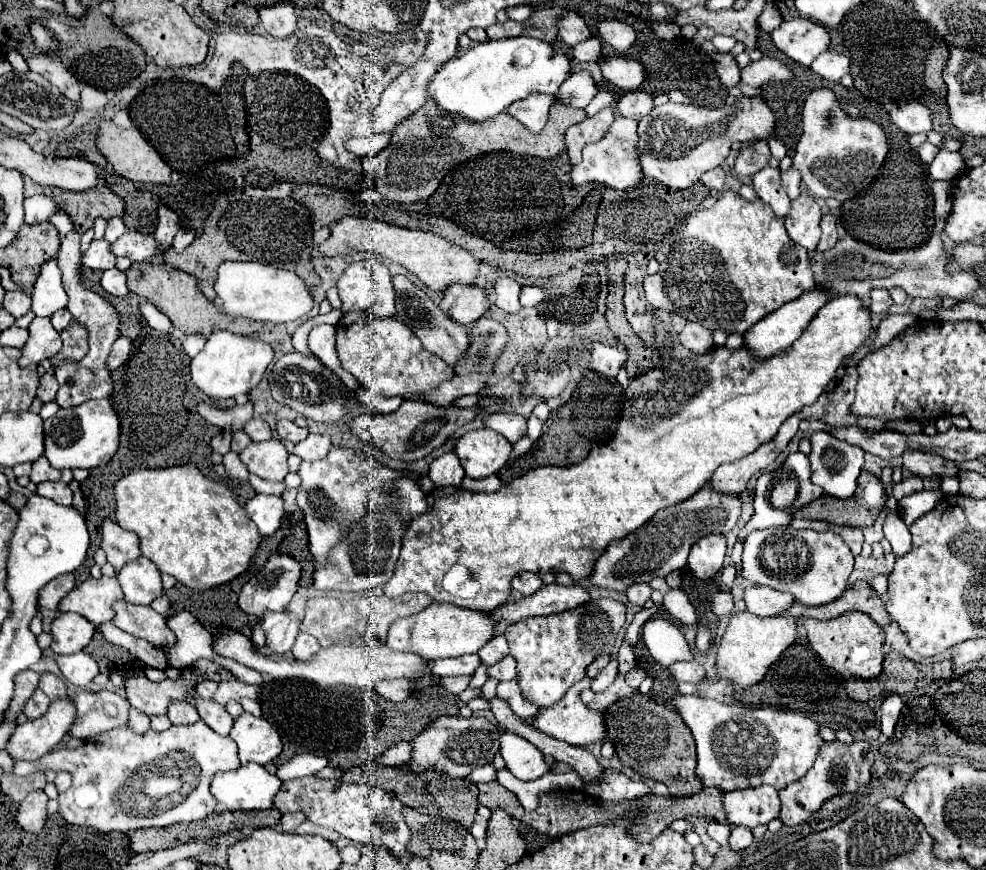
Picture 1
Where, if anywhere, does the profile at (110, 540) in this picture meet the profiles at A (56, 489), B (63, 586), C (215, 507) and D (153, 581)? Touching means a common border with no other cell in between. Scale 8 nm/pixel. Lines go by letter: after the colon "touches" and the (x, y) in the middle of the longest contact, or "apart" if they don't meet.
A: apart
B: apart
C: touches (131, 531)
D: touches (127, 563)

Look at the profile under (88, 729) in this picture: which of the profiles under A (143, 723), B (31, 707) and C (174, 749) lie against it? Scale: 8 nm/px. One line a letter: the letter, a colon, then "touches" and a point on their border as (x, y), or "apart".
A: touches (127, 715)
B: apart
C: touches (105, 731)

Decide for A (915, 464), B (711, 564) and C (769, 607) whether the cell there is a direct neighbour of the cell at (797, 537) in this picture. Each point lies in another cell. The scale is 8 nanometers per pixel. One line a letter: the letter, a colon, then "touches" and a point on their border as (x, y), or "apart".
A: apart
B: apart
C: touches (776, 590)

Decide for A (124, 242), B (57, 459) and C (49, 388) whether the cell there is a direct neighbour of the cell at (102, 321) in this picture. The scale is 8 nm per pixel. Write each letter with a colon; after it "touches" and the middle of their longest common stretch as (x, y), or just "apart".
A: apart
B: touches (85, 401)
C: touches (57, 383)

